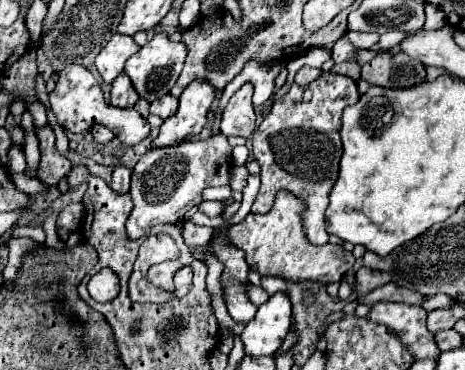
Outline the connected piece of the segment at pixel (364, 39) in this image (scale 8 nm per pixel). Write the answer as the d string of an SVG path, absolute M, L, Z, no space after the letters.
M348 32L346 38L356 46L356 48L364 48L364 50L370 50L378 44L380 36L378 34L368 34L368 32Z

